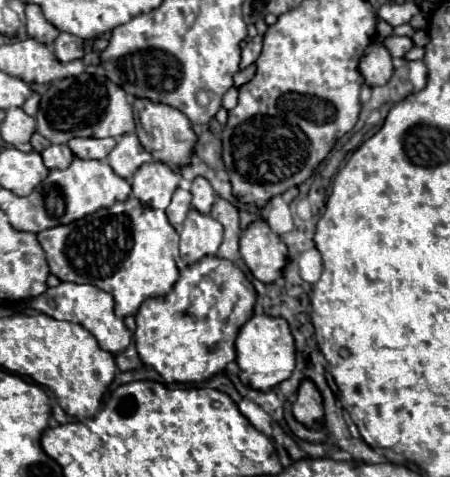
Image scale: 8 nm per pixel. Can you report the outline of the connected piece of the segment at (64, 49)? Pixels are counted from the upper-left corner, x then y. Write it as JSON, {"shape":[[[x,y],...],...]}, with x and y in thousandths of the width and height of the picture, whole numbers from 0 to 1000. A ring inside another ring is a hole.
{"shape":[[[131,69],[131,78],[122,82],[122,115],[140,132],[180,124],[189,115],[184,99],[189,99],[184,82],[176,82],[176,78],[158,73],[158,69]]]}

